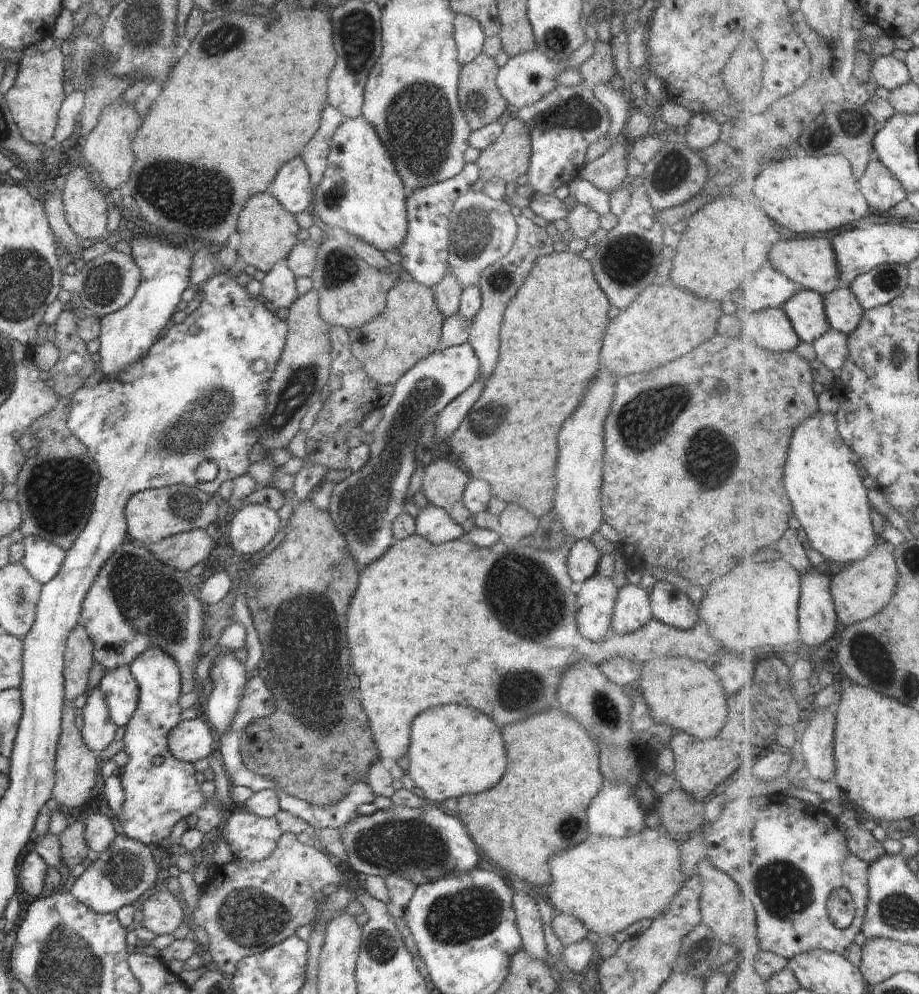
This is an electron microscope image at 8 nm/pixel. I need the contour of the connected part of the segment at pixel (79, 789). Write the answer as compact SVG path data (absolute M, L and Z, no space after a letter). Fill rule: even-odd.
M70 702L63 704L62 732L58 740L58 750L56 750L56 760L54 764L54 790L52 797L56 798L58 804L67 806L72 811L85 804L92 789L96 786L96 772L98 772L98 755L92 754L87 746L84 746L82 735L76 726L75 705Z

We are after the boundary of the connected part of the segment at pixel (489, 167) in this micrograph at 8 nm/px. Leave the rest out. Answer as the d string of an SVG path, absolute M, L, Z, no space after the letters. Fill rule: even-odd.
M512 114L503 120L500 136L484 150L480 151L476 164L479 166L479 178L485 183L492 177L501 178L505 184L517 180L528 172L531 161L532 147L529 130L518 117Z

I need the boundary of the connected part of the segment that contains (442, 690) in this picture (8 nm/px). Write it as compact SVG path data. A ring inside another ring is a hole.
M414 533L408 538L397 540L382 557L378 557L377 561L366 565L359 572L359 581L348 603L348 642L350 642L350 652L352 652L352 670L358 678L358 688L360 688L360 700L358 703L366 711L369 727L372 733L373 741L378 749L380 758L392 758L392 760L400 760L406 755L409 749L409 738L412 720L438 704L462 704L462 706L470 706L476 708L480 712L484 712L486 716L490 716L496 726L506 726L510 722L518 722L530 714L536 714L544 708L558 708L559 704L556 698L557 686L559 685L561 674L564 669L573 665L580 659L588 659L589 663L599 666L602 661L612 657L628 657L638 667L642 666L650 659L659 659L662 657L688 657L692 660L700 660L706 662L710 660L716 652L720 643L714 642L708 636L708 626L704 623L698 623L690 630L680 630L673 626L668 626L658 619L652 617L642 628L630 634L617 635L610 632L610 635L603 641L592 642L584 638L577 629L575 623L575 594L572 592L571 586L573 580L567 571L567 554L571 544L566 544L562 549L557 551L541 551L534 547L516 546L509 547L506 543L499 540L496 544L488 548L480 548L464 538L448 541L439 545L432 544L423 536Z

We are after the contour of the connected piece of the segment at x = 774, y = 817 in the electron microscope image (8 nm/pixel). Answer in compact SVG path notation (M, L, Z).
M786 794L739 798L723 805L718 820L705 827L707 856L738 885L748 906L755 902L761 948L788 960L820 949L847 953L848 946L863 932L871 897L872 864L854 852L850 854L848 835L836 818L821 806L807 807Z

